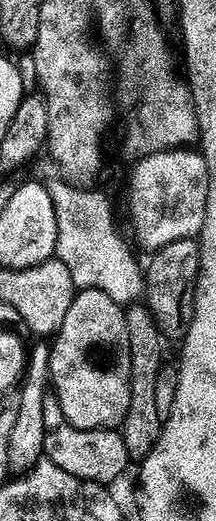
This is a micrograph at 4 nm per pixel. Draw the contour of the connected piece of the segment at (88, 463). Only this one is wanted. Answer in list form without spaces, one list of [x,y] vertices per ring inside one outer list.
[[[45,396],[42,403],[42,419],[44,420],[44,457],[53,461],[62,471],[70,471],[83,481],[96,481],[107,486],[108,481],[120,477],[124,468],[130,464],[123,436],[116,429],[75,429],[68,424],[62,415],[62,407],[55,396]]]

